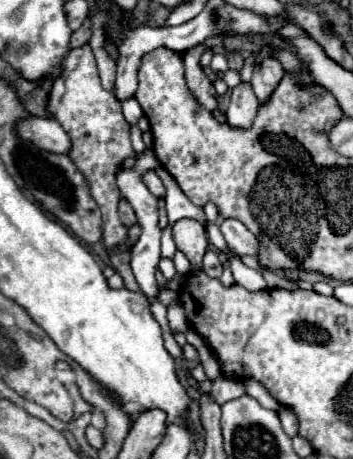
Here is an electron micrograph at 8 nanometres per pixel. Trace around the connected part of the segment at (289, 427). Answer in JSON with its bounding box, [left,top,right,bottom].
[279,406,299,438]

